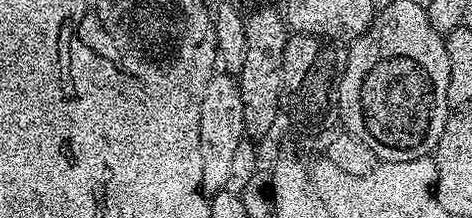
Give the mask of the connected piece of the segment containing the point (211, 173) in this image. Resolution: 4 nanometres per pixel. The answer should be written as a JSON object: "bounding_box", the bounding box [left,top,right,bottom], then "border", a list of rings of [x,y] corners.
{"bounding_box":[199,74,245,193],"border":[[[231,74],[212,76],[201,110],[201,130],[199,131],[204,193],[222,192],[231,184],[229,170],[233,170],[233,154],[237,154],[237,146],[241,146],[241,142],[245,138],[244,122],[245,114],[238,79]]]}

